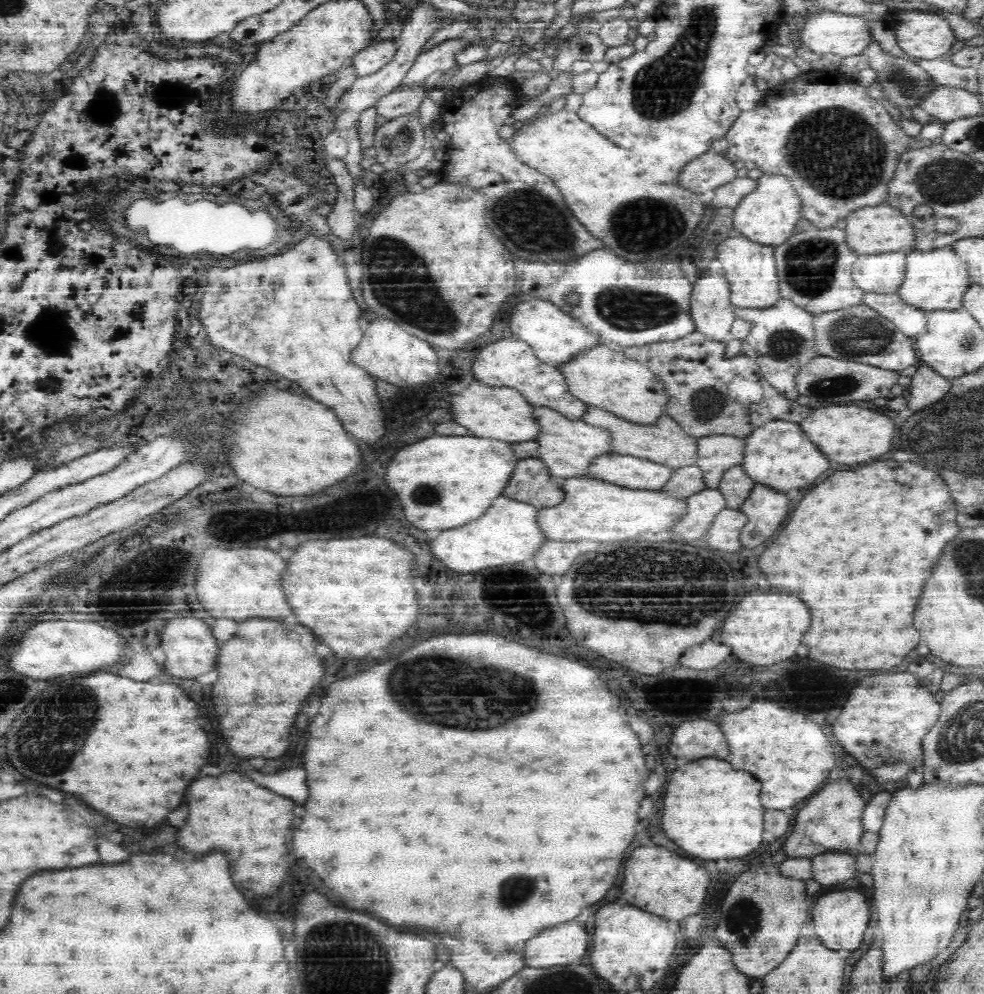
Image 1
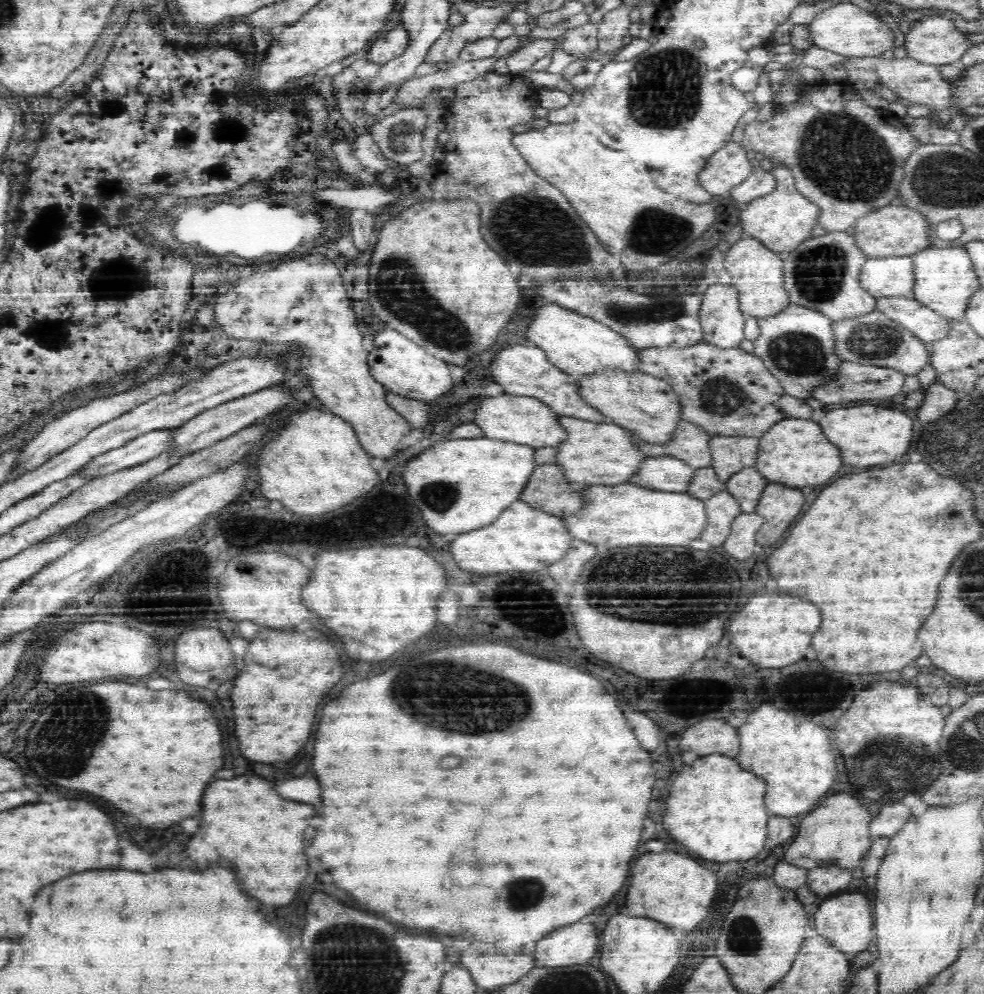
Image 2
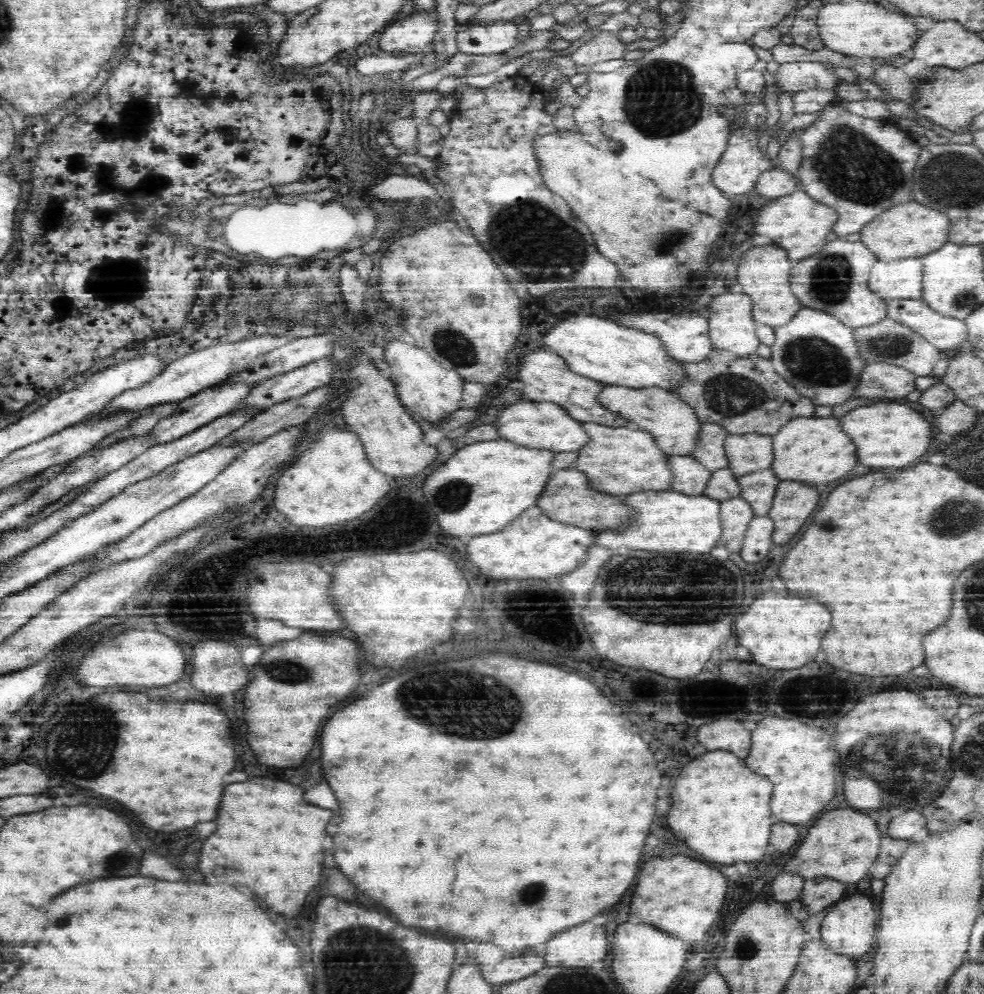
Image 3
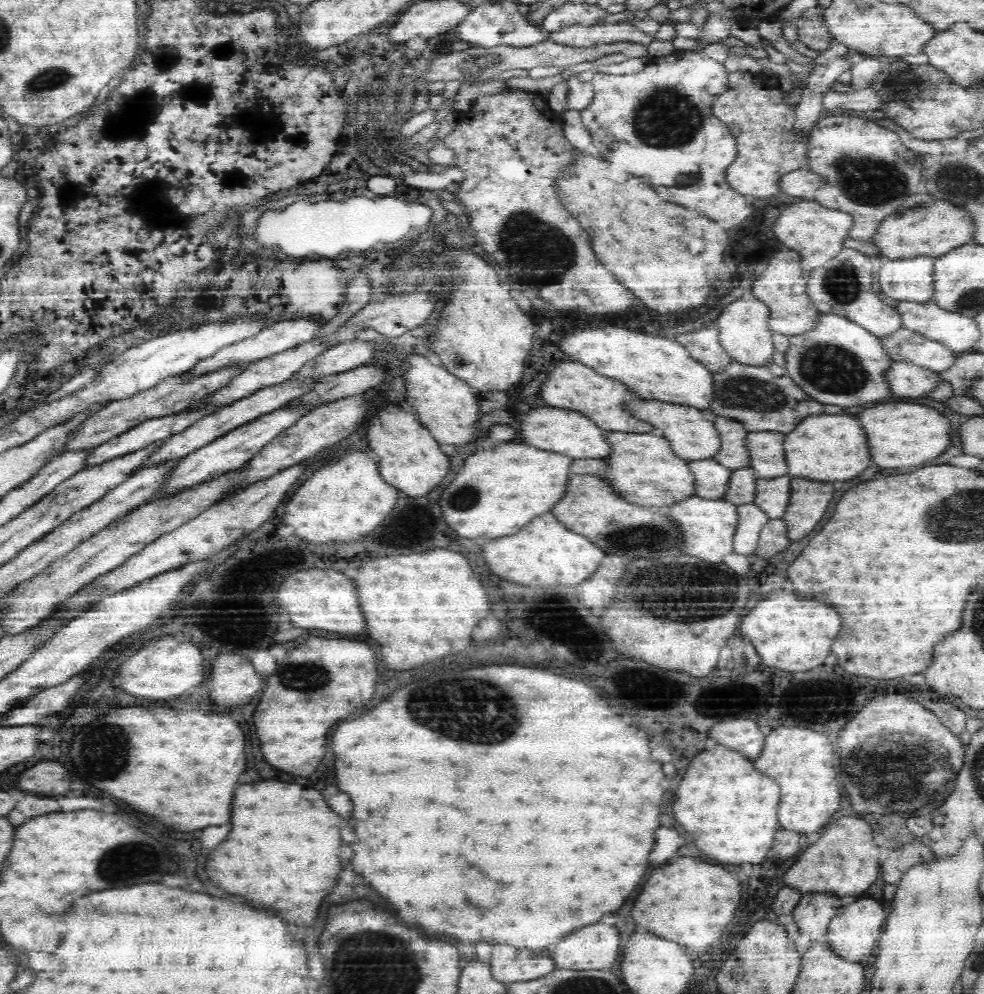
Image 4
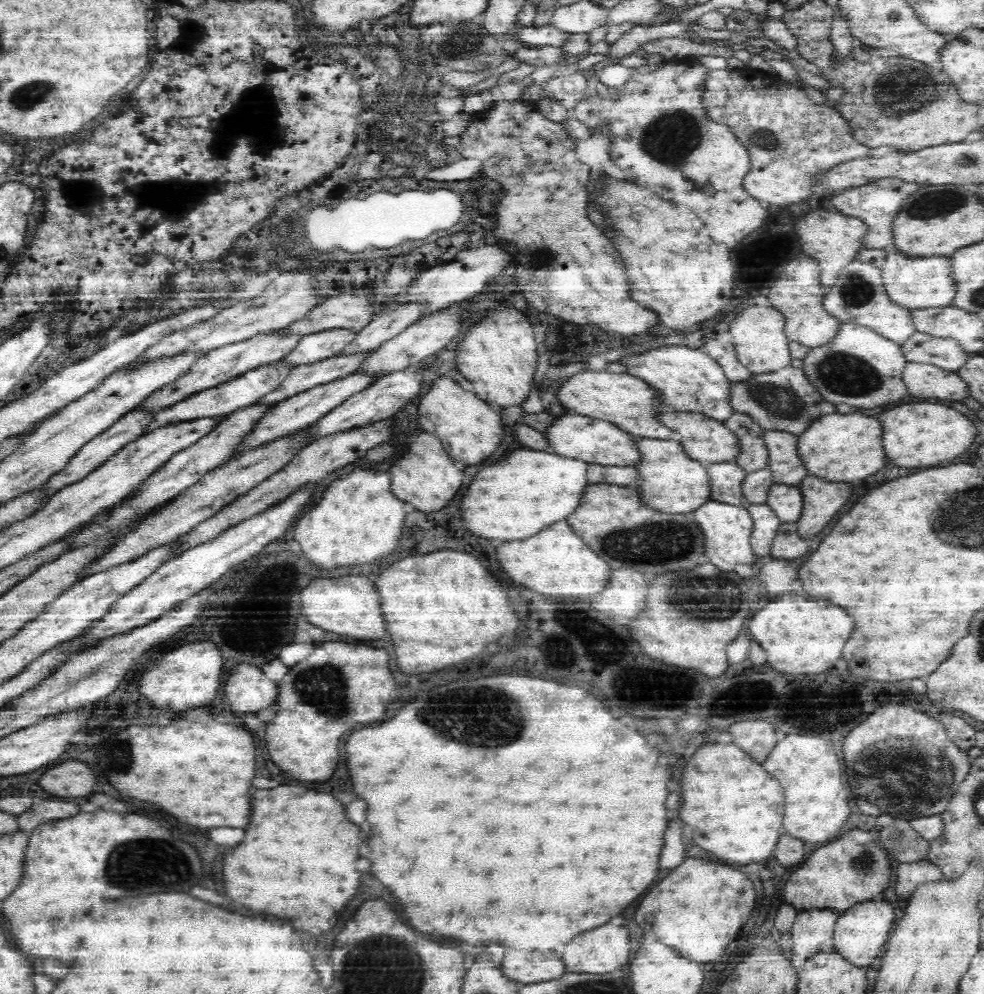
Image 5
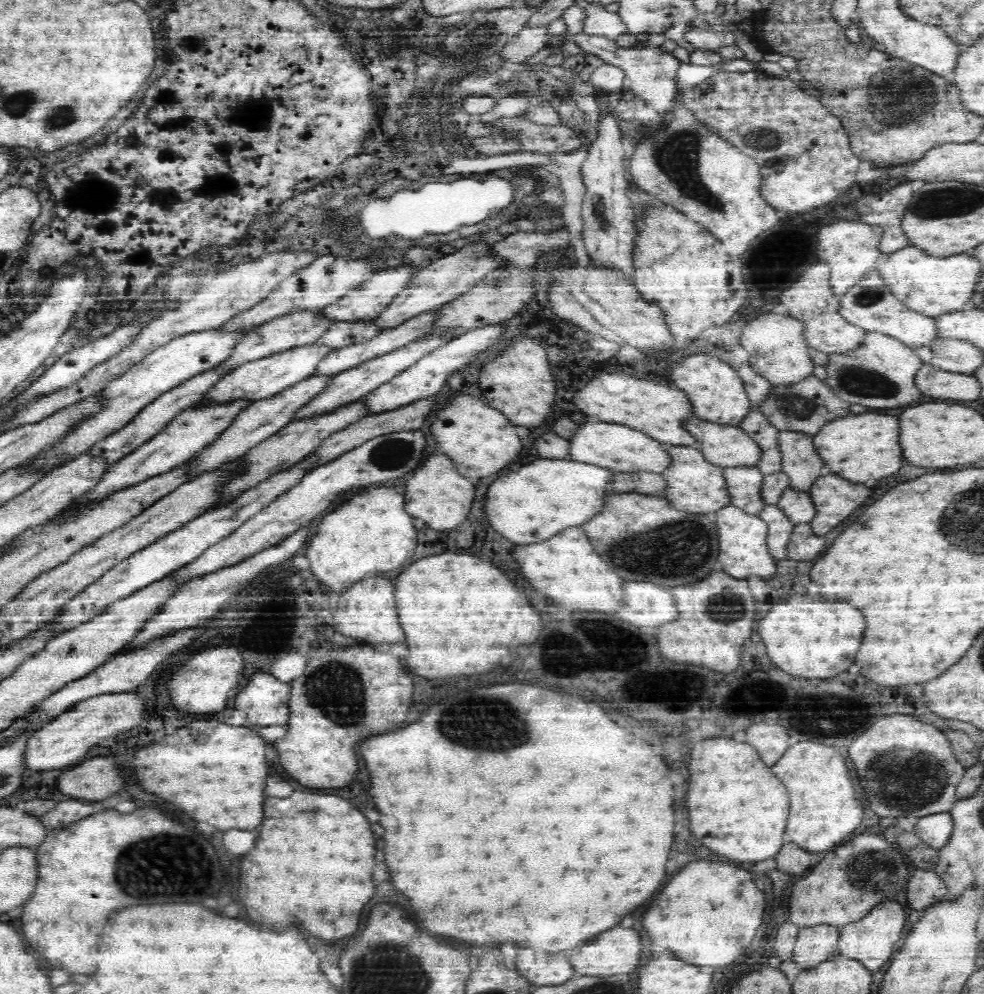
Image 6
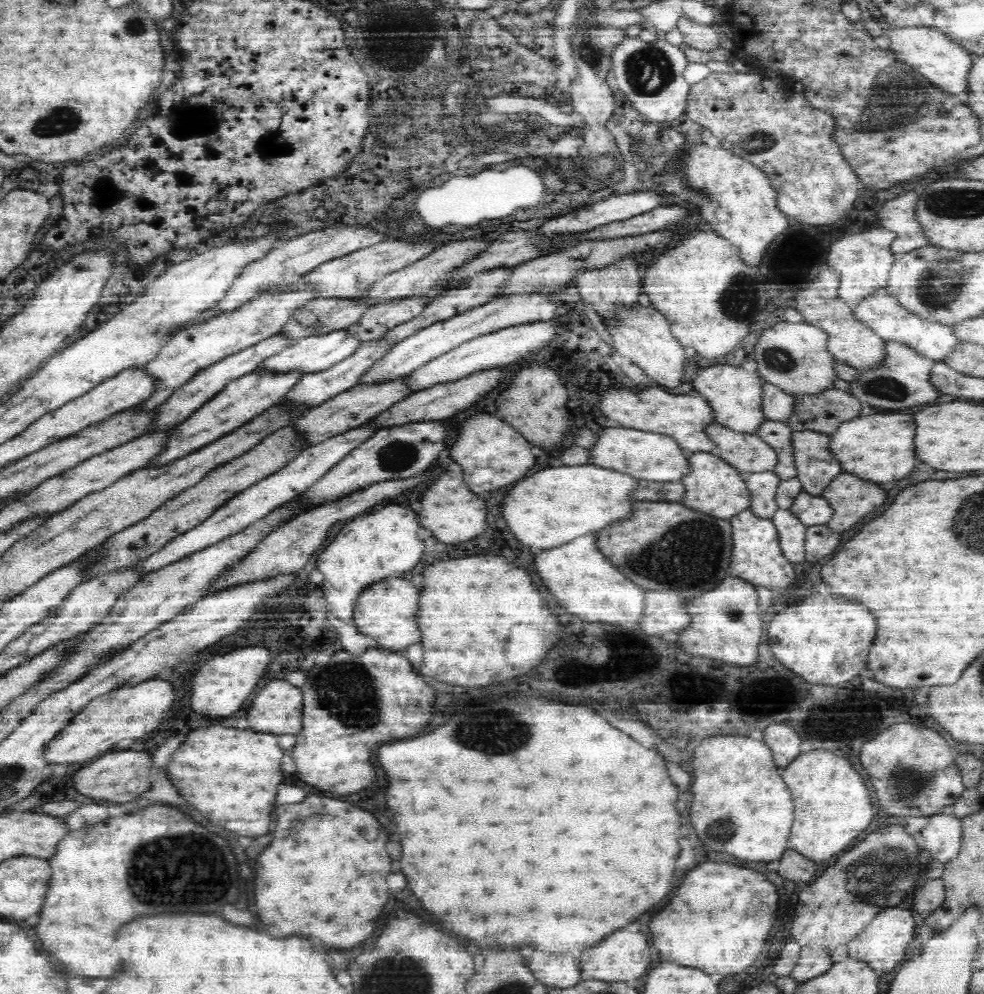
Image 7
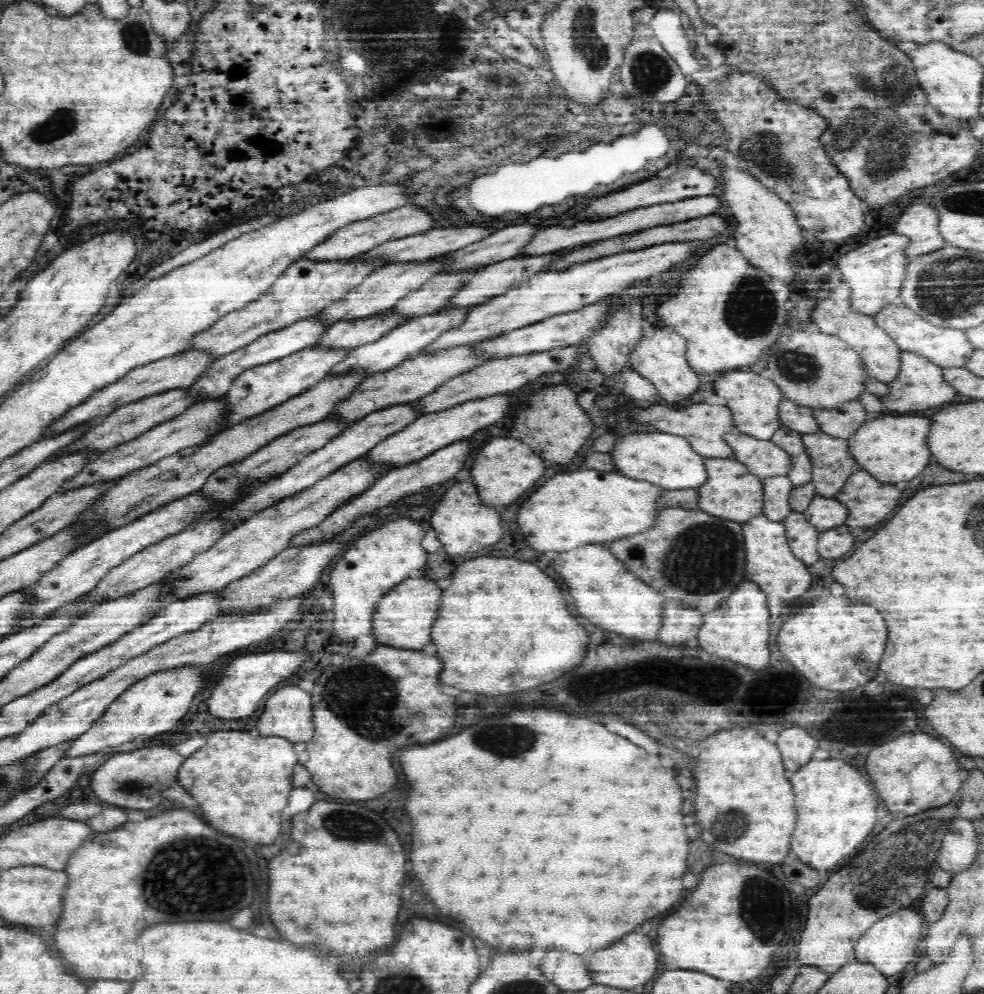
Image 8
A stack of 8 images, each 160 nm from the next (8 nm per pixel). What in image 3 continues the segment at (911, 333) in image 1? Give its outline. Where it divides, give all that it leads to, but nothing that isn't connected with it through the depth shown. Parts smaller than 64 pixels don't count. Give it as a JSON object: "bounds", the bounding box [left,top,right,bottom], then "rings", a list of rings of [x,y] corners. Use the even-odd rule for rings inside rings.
{"bounds":[886,298,967,352],"rings":[[[922,298],[894,299],[886,302],[886,313],[892,321],[916,332],[943,352],[967,338],[964,321],[940,316],[931,310]]]}

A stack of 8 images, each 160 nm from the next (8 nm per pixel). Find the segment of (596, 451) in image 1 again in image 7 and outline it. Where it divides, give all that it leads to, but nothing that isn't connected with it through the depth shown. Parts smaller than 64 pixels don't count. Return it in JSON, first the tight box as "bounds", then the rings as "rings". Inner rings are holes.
{"bounds":[680,452,749,519],"rings":[[[694,452],[688,455],[689,470],[680,481],[684,483],[686,494],[682,504],[704,514],[721,519],[730,519],[742,510],[749,509],[749,494],[744,486],[742,472],[722,460],[717,454]]]}

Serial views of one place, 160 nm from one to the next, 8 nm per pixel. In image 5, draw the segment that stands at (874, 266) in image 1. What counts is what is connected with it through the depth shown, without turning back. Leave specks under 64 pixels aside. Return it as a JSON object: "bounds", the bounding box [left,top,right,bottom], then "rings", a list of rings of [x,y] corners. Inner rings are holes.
{"bounds":[880,249,957,310],"rings":[[[888,249],[880,272],[881,284],[896,305],[904,306],[909,310],[953,306],[957,292],[956,283],[952,281],[952,273],[948,273],[948,257],[936,255],[911,257],[900,251]]]}

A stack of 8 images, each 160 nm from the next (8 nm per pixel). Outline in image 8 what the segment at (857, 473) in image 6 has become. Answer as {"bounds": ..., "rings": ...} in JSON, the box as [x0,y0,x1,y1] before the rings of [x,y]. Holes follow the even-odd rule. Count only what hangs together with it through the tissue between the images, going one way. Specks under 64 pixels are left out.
{"bounds":[846,414,932,482],"rings":[[[882,414],[880,420],[867,420],[856,430],[856,435],[846,439],[848,452],[860,470],[868,471],[878,482],[912,480],[930,464],[932,454],[928,454],[928,444],[924,442],[928,438],[928,418]]]}

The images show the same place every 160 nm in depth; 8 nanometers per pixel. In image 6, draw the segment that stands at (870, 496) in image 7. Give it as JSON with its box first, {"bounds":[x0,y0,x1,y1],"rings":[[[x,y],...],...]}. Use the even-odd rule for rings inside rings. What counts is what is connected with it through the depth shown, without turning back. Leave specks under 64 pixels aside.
{"bounds":[808,473,872,534],"rings":[[[834,473],[817,478],[808,491],[816,507],[816,516],[809,523],[812,533],[828,534],[860,508],[872,496],[872,490],[862,484],[848,482]]]}

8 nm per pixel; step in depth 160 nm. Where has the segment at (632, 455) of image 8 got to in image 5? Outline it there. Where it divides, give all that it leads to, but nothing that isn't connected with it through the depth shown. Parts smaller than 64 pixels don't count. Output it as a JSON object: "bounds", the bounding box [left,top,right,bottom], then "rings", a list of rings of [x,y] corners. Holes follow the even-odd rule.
{"bounds":[546,411,640,466],"rings":[[[573,411],[570,412],[570,416],[560,418],[558,412],[554,417],[558,417],[558,420],[555,420],[556,424],[546,432],[551,452],[604,466],[634,466],[636,462],[640,462],[640,451],[636,449],[636,441],[632,441],[633,437],[625,430],[618,429],[616,425],[608,421],[592,420],[592,417],[580,416]]]}

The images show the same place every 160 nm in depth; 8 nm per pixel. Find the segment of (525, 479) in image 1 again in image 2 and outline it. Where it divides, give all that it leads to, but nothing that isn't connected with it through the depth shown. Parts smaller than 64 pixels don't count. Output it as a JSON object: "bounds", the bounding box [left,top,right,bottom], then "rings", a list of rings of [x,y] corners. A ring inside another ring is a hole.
{"bounds":[518,463,582,517],"rings":[[[554,463],[534,464],[518,499],[557,517],[572,514],[582,502],[577,486],[566,480]]]}

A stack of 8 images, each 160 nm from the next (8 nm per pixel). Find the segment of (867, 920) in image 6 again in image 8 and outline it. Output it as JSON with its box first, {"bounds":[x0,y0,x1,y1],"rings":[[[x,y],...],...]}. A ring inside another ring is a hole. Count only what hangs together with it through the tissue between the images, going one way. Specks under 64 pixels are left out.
{"bounds":[854,908,922,976],"rings":[[[910,908],[883,917],[868,928],[856,942],[854,946],[855,959],[874,964],[886,976],[902,972],[916,958],[916,948],[918,948],[918,942],[922,940],[922,918],[920,913],[918,914]]]}

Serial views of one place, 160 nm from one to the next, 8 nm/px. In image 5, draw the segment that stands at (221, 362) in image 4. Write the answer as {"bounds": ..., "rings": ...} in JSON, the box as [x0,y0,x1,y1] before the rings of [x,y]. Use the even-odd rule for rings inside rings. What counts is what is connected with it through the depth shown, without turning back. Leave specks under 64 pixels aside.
{"bounds":[279,290,377,334],"rings":[[[355,290],[328,298],[324,304],[314,308],[312,313],[304,316],[302,320],[290,324],[279,333],[305,334],[322,332],[332,328],[346,328],[356,332],[362,332],[371,322],[372,316],[377,314],[375,302],[367,296],[364,290]]]}

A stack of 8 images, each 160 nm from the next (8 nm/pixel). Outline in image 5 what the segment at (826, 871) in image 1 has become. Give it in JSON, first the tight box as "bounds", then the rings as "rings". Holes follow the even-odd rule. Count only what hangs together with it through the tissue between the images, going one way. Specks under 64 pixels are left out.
{"bounds":[791,909,839,968],"rings":[[[815,909],[806,913],[798,913],[791,928],[792,964],[800,968],[808,956],[816,954],[824,944],[824,940],[832,938],[834,926],[839,915],[830,909]]]}

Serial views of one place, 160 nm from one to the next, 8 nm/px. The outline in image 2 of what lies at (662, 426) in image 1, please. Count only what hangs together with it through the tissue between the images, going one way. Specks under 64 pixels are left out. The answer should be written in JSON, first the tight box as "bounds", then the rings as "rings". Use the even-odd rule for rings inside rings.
{"bounds":[630,419,710,468],"rings":[[[679,419],[674,426],[671,438],[666,442],[648,442],[632,436],[630,443],[640,451],[644,458],[672,457],[690,468],[710,467],[708,440],[710,436],[692,423]]]}

